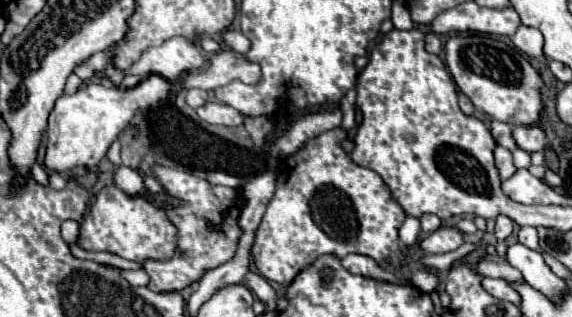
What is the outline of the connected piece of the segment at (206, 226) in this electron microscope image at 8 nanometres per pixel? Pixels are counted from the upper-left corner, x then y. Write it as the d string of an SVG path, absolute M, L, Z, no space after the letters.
M167 166L155 168L157 180L163 184L167 194L171 194L177 202L177 208L173 212L167 210L167 216L173 220L173 224L179 230L179 242L177 242L177 254L167 262L153 262L147 260L143 268L151 276L151 282L147 288L153 292L179 292L191 282L197 282L207 270L217 268L219 264L227 262L237 248L237 240L241 236L241 230L237 226L241 200L237 190L233 188L211 188L205 180L193 178L187 172L173 170Z

